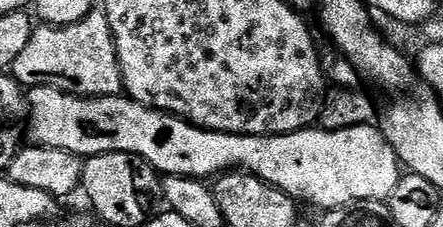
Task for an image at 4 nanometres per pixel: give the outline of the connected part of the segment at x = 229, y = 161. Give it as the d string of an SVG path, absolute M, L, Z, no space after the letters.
M34 85L27 90L26 96L28 98L28 119L26 122L26 141L28 145L50 147L58 151L66 151L67 153L73 153L75 157L81 159L87 159L94 155L102 155L103 153L129 153L130 155L138 155L142 159L146 159L146 163L153 165L156 172L164 177L199 177L201 179L212 179L221 173L230 173L233 171L252 173L258 179L265 181L274 188L282 190L286 196L295 198L297 202L303 203L303 201L309 201L310 204L317 205L320 211L340 209L344 205L359 205L362 201L387 202L394 191L394 187L398 187L402 176L402 166L399 159L396 158L394 147L390 147L390 143L384 138L383 132L381 132L379 128L376 130L377 126L375 124L359 125L358 127L350 127L349 129L309 127L307 129L300 129L297 133L279 133L273 137L251 137L250 135L215 133L209 129L200 129L182 117L176 117L173 113L163 113L160 109L151 109L142 103L132 100L132 98L127 95L117 95L115 97L79 97L73 93L64 93L61 89L55 89L54 87Z

